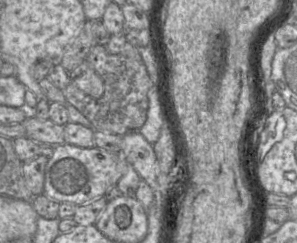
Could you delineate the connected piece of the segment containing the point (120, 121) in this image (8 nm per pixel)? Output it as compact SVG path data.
M127 42L120 53L112 55L103 45L97 44L91 48L86 60L103 80L104 93L100 98L94 99L70 82L62 90L67 103L81 112L92 123L95 131L118 135L139 131L147 119L148 91L153 82L137 47Z

